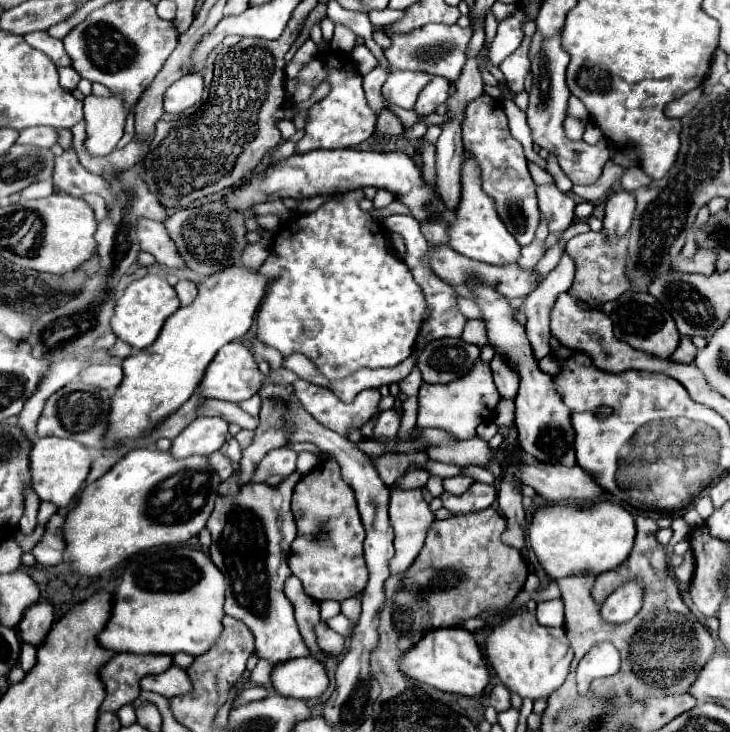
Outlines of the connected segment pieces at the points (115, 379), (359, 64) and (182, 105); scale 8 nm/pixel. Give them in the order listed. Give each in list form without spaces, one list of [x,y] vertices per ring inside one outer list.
[[[110,362],[110,364],[92,364],[88,366],[82,374],[80,380],[82,382],[90,382],[94,386],[102,386],[104,390],[116,390],[122,384],[122,366],[118,362]]]
[[[354,46],[354,50],[350,52],[350,58],[354,60],[356,64],[356,70],[366,76],[372,68],[378,66],[378,60],[372,56],[372,52],[366,48],[366,46]]]
[[[198,72],[186,74],[180,80],[176,80],[164,94],[164,110],[170,114],[178,114],[184,112],[186,108],[194,106],[200,96],[202,96],[202,88],[204,88],[204,80]]]

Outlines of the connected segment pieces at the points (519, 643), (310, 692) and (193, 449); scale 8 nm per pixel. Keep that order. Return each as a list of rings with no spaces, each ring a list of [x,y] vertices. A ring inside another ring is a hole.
[[[526,608],[490,624],[488,636],[484,638],[484,654],[500,682],[510,692],[532,700],[548,698],[554,690],[558,690],[564,684],[572,662],[572,650],[566,642],[564,630],[540,626],[534,614]]]
[[[312,656],[280,662],[272,668],[270,684],[276,694],[292,698],[318,698],[328,686],[326,670]]]
[[[196,418],[186,430],[174,438],[170,452],[176,458],[186,456],[210,456],[228,438],[228,422],[224,418]]]

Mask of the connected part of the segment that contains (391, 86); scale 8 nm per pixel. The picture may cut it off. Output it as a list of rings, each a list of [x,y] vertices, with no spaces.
[[[394,70],[390,78],[382,86],[382,98],[384,98],[384,110],[392,110],[392,106],[400,106],[406,110],[412,110],[420,90],[426,86],[426,82],[432,76],[422,72],[402,72]]]

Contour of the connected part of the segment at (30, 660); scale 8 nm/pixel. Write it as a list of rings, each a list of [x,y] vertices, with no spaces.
[[[28,642],[22,644],[22,654],[20,654],[20,666],[24,672],[32,670],[32,666],[36,664],[36,648],[30,646]]]

